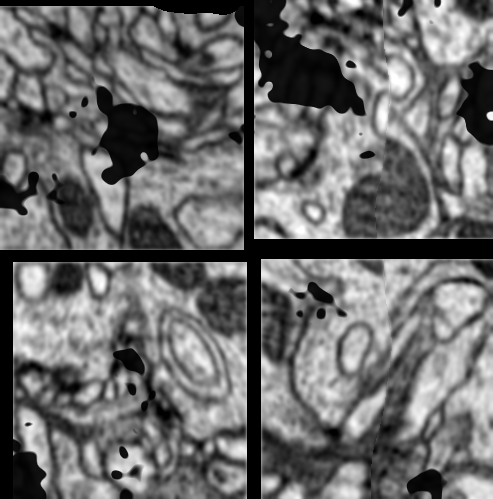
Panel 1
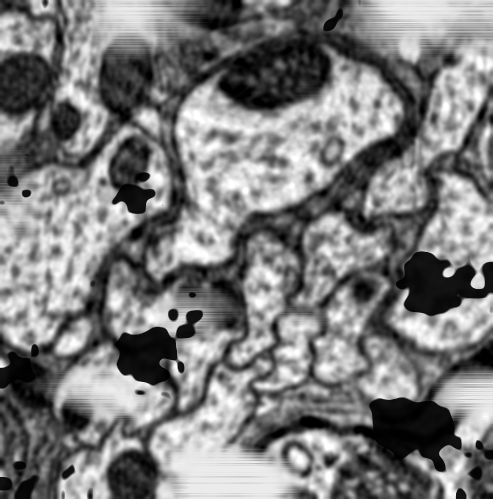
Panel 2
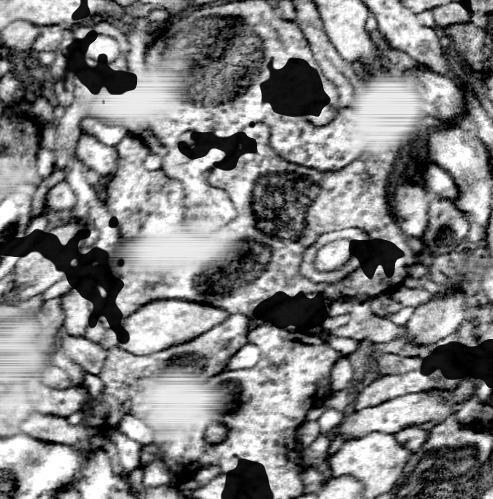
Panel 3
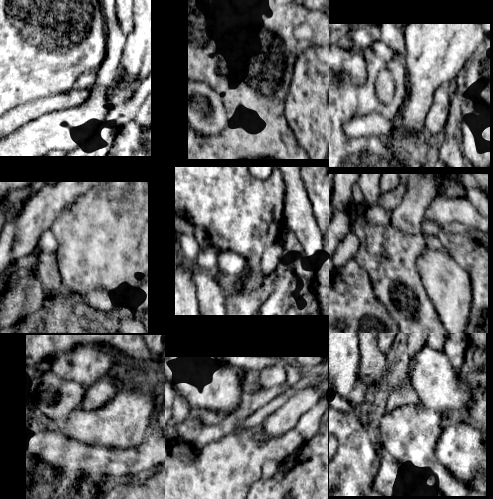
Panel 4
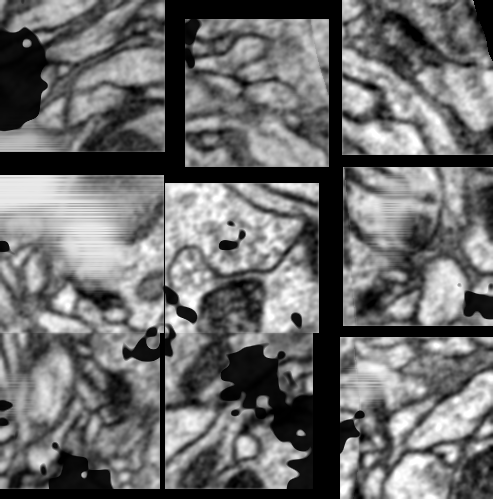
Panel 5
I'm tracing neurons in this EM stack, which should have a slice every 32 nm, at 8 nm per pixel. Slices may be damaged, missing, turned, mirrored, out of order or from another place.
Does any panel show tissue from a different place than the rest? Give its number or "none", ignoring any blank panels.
2

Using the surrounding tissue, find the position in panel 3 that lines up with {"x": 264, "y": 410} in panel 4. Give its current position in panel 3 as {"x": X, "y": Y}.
{"x": 95, "y": 188}

